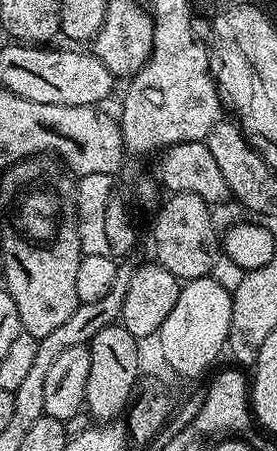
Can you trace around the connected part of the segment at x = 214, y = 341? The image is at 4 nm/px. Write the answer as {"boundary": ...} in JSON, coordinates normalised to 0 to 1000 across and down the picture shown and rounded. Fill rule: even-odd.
{"boundary":[[[765,612],[740,616],[690,616],[646,641],[635,683],[606,692],[606,710],[570,729],[574,767],[585,774],[581,800],[596,807],[621,807],[643,814],[668,831],[715,831],[715,820],[747,827],[762,818],[773,800],[787,794],[787,783],[805,780],[819,765],[827,745],[830,712],[838,710],[838,652]]]}

